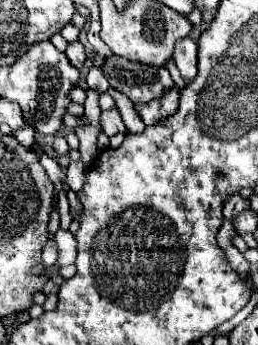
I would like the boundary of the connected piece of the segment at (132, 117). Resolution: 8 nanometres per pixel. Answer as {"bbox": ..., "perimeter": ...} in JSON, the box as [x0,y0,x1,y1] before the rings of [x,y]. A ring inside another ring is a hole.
{"bbox":[109,88,145,134],"perimeter":[[[109,88],[109,94],[111,94],[111,98],[115,100],[115,106],[117,106],[117,110],[121,112],[121,118],[123,118],[127,130],[129,130],[131,134],[143,132],[143,130],[145,130],[145,124],[141,122],[139,114],[137,114],[135,106],[129,102],[129,98],[127,98],[125,94],[121,94],[121,92],[115,92],[113,88]]]}

